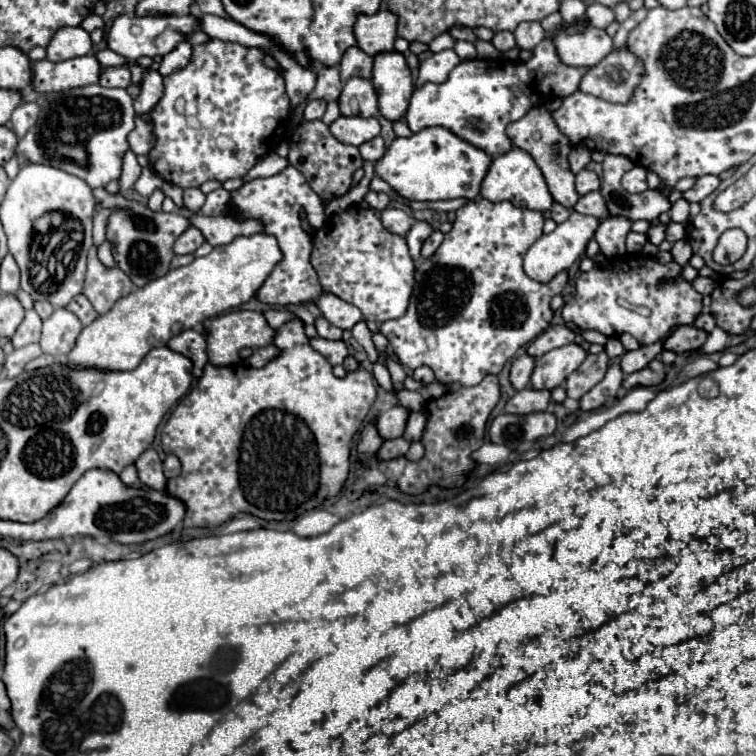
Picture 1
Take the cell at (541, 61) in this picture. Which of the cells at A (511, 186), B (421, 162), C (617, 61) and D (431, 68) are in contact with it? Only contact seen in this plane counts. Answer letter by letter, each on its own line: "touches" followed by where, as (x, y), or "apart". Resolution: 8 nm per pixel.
A: touches (503, 152)
B: touches (456, 136)
C: touches (582, 77)
D: touches (439, 81)

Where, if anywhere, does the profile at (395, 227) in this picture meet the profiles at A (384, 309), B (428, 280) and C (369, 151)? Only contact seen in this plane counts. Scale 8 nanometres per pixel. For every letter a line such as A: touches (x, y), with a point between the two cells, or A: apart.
A: touches (386, 228)
B: apart
C: apart

